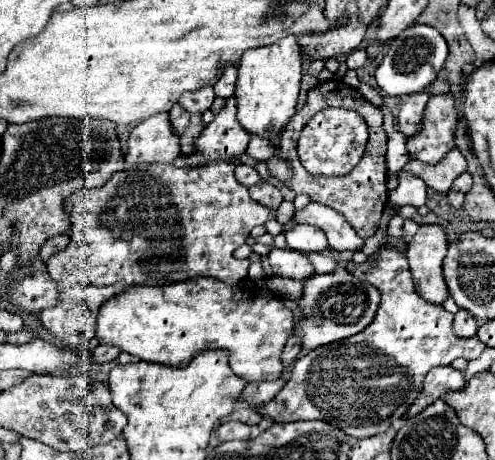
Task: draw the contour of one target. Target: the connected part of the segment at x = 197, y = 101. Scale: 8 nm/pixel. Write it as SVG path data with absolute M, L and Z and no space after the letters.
M201 87L193 93L185 93L179 97L179 105L187 111L187 113L199 113L203 115L211 103L215 99L215 93L213 93L213 87Z

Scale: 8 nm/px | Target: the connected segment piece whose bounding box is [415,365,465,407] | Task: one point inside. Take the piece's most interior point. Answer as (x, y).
(439, 381)

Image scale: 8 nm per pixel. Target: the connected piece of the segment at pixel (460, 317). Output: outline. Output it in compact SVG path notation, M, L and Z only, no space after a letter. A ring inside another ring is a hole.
M459 309L459 313L455 315L455 321L453 321L453 331L455 331L455 335L469 339L469 337L475 337L475 335L477 335L477 329L479 329L479 325L477 325L477 321L469 315L469 311Z

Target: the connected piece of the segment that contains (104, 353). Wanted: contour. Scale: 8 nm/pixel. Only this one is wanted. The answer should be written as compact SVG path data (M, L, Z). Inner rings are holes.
M99 345L99 347L93 351L93 363L97 363L97 365L111 363L111 361L117 359L119 353L121 353L121 349L115 347L115 345Z

